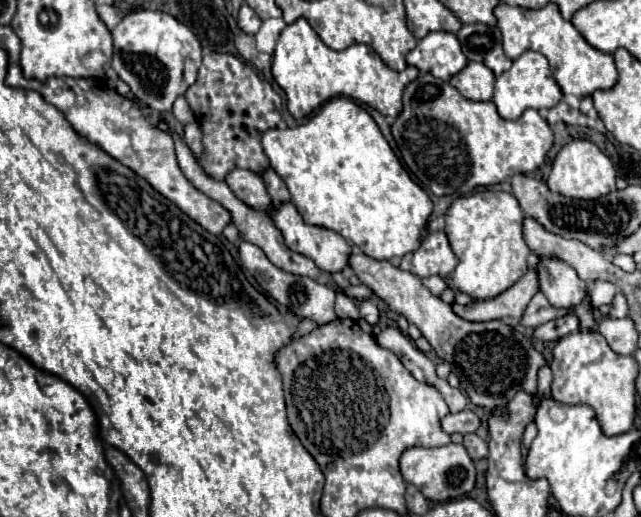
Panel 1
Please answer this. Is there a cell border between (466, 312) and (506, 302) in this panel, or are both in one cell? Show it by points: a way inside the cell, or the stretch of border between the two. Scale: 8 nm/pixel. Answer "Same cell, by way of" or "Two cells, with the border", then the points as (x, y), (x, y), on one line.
Same cell, by way of (498, 303)

